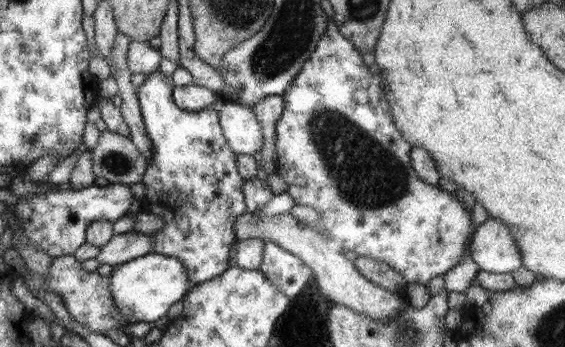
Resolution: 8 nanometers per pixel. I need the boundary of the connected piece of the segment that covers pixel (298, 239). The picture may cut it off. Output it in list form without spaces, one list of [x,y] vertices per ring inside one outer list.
[[[246,211],[235,220],[234,234],[237,242],[257,238],[264,243],[275,242],[280,248],[295,254],[305,266],[312,270],[313,284],[318,284],[322,294],[326,294],[326,298],[336,302],[335,305],[346,306],[348,310],[368,316],[376,322],[388,322],[390,318],[396,318],[402,312],[402,305],[405,303],[403,295],[398,296],[369,282],[368,278],[364,278],[344,254],[340,258],[332,258],[332,250],[326,246],[326,240],[324,240],[326,234],[319,228],[301,223],[291,213],[277,214],[265,221],[257,221],[252,213]]]

